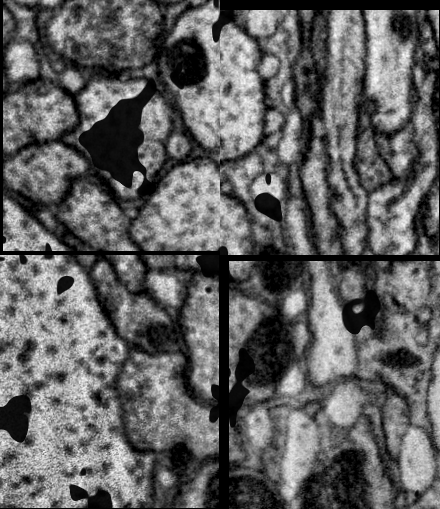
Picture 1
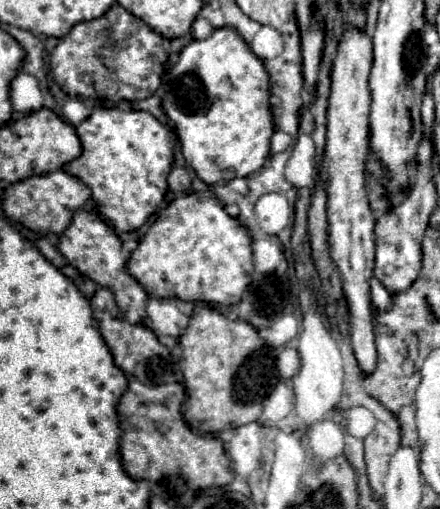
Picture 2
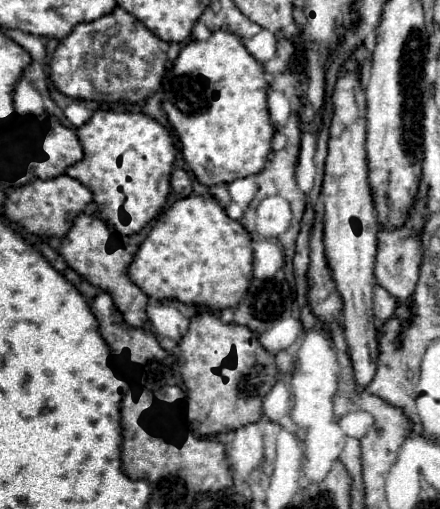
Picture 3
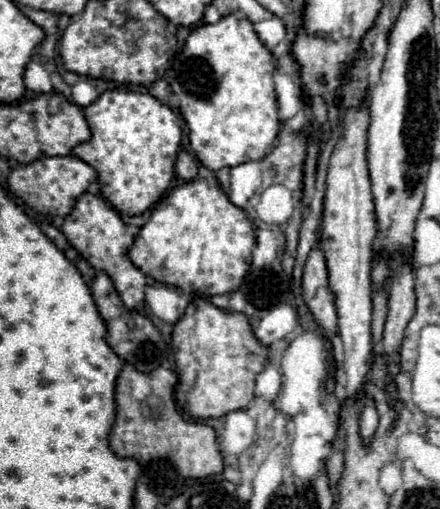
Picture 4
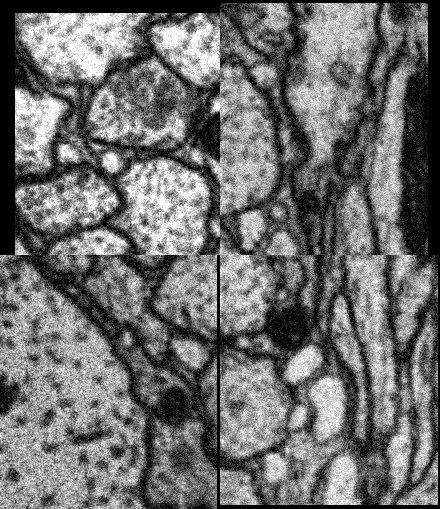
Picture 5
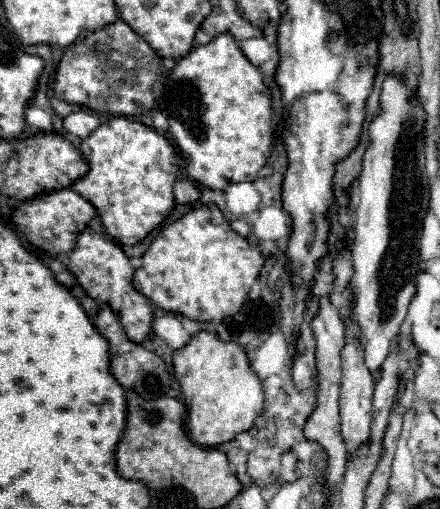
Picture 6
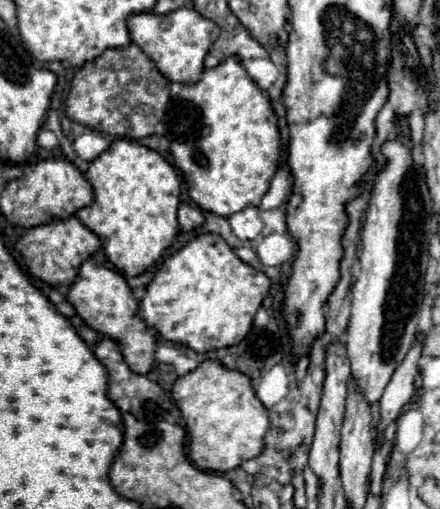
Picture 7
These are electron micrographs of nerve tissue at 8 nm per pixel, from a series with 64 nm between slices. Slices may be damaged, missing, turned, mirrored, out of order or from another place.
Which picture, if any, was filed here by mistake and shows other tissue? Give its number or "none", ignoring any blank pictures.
none

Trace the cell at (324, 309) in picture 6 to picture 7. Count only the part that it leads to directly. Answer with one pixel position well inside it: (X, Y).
(325, 454)

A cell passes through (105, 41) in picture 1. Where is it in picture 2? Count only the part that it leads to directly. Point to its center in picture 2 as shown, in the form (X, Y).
(118, 57)

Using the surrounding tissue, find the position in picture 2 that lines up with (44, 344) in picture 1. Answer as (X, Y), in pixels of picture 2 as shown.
(42, 368)

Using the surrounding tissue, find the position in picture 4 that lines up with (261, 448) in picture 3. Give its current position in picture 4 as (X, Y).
(252, 432)

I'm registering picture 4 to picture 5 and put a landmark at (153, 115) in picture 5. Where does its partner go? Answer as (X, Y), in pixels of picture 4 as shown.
(129, 52)

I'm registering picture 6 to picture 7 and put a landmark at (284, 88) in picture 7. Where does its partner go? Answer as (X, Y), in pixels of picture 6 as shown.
(278, 67)

